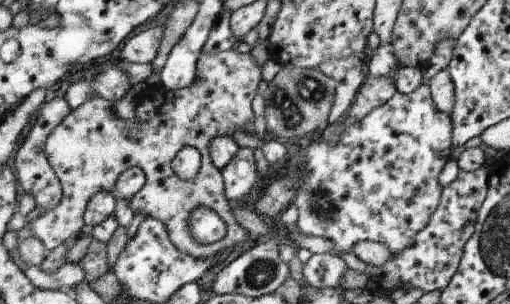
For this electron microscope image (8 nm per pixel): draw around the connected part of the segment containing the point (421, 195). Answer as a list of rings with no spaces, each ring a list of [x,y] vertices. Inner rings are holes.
[[[425,82],[421,85],[421,88],[415,90],[411,94],[403,94],[401,92],[395,93],[395,96],[391,98],[386,105],[380,106],[378,109],[373,110],[367,118],[362,118],[361,122],[355,122],[351,126],[347,126],[337,144],[331,144],[327,142],[325,138],[318,138],[313,142],[307,144],[307,152],[305,152],[305,162],[301,164],[301,186],[299,186],[299,194],[295,196],[293,204],[298,208],[299,218],[295,223],[296,226],[301,228],[303,234],[311,234],[313,236],[323,236],[323,238],[329,238],[334,242],[333,254],[343,254],[343,252],[353,252],[355,250],[355,244],[361,242],[361,240],[372,240],[373,242],[381,242],[388,247],[388,250],[393,253],[402,253],[407,246],[414,244],[415,238],[418,236],[426,226],[430,225],[431,219],[438,209],[440,202],[442,201],[443,186],[439,184],[440,174],[449,160],[451,160],[451,154],[453,152],[453,121],[452,114],[442,112],[439,110],[439,106],[435,106],[435,100],[432,96],[432,90],[429,82]]]

